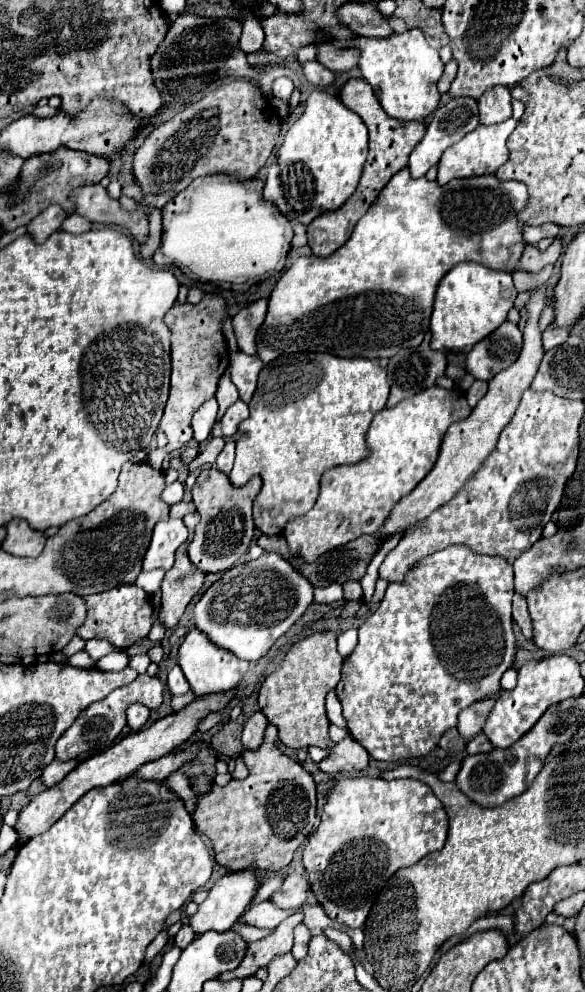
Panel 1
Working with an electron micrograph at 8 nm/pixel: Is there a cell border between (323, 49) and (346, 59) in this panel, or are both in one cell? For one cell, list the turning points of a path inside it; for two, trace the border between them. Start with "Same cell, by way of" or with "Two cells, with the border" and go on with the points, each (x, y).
Same cell, by way of (334, 56)

